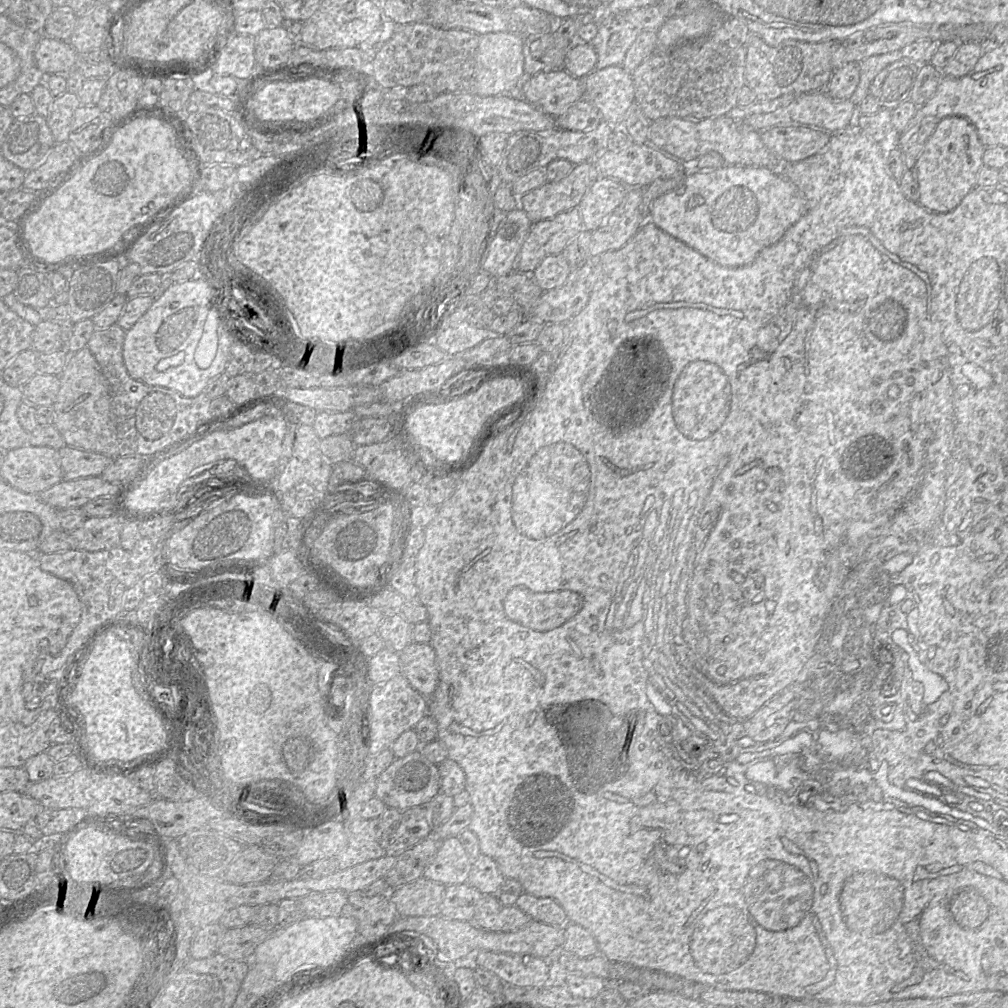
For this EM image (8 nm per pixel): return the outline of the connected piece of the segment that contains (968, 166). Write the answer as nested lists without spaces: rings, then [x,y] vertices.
[[[960,116],[943,118],[926,141],[913,170],[920,190],[918,203],[928,211],[946,213],[977,185],[978,172],[985,147],[980,142],[975,127]]]

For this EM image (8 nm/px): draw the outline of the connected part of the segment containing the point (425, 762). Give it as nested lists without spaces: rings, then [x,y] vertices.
[[[420,749],[395,760],[376,778],[375,796],[388,808],[404,810],[426,804],[440,792],[437,764],[430,762]]]

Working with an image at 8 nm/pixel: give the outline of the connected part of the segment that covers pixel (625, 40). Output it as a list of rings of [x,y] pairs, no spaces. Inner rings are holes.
[[[611,21],[599,23],[597,34],[588,42],[597,54],[595,69],[621,65],[627,50],[641,30],[643,29],[629,23]]]

